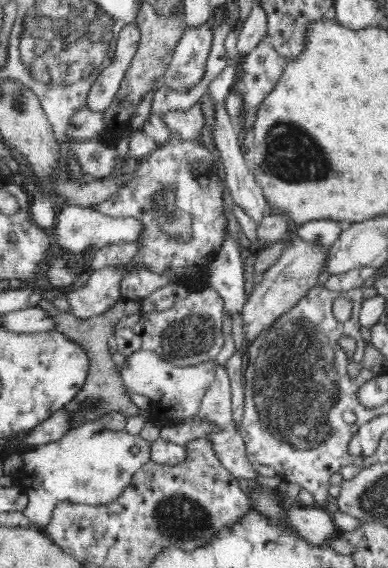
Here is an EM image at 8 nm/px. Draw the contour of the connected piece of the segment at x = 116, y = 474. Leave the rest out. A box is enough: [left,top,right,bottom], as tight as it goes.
[19,421,154,526]

